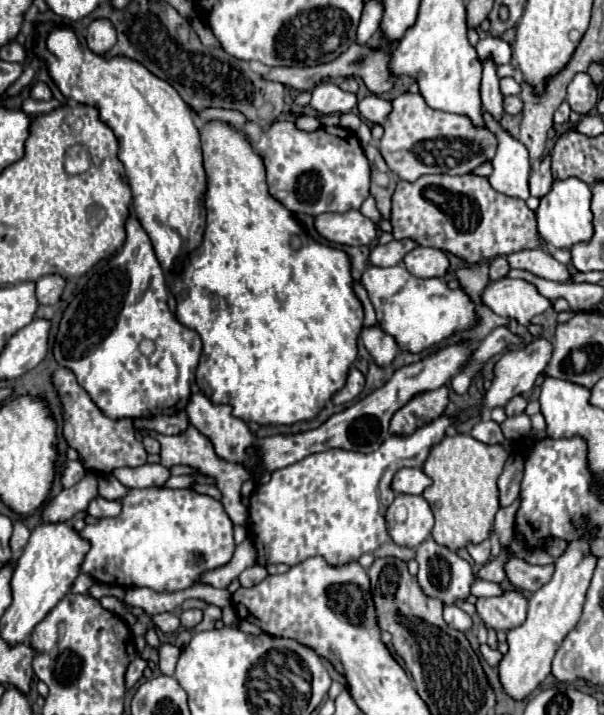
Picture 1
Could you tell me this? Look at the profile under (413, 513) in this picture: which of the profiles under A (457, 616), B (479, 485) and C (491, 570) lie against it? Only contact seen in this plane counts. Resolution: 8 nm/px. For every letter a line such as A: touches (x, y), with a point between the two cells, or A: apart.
A: apart
B: touches (431, 512)
C: apart

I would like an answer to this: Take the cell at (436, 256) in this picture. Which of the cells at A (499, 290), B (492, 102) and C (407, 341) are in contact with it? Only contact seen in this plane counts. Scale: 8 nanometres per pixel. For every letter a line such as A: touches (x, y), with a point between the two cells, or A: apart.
A: apart
B: apart
C: touches (419, 277)

